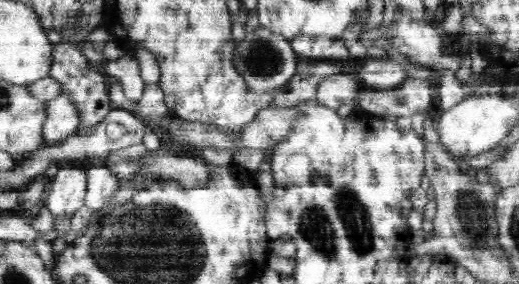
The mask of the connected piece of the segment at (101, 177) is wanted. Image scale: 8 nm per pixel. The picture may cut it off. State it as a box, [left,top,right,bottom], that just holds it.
[84,166,121,211]

